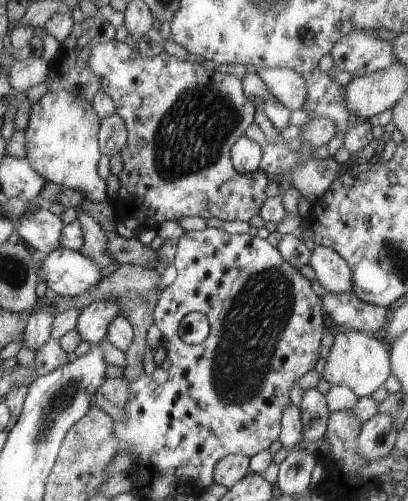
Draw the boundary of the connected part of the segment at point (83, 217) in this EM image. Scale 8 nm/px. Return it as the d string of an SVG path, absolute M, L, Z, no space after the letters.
M77 208L77 219L82 227L84 239L83 247L79 249L85 257L94 260L103 269L109 266L119 265L118 261L109 253L108 237L100 223L94 218L92 213L83 212Z

